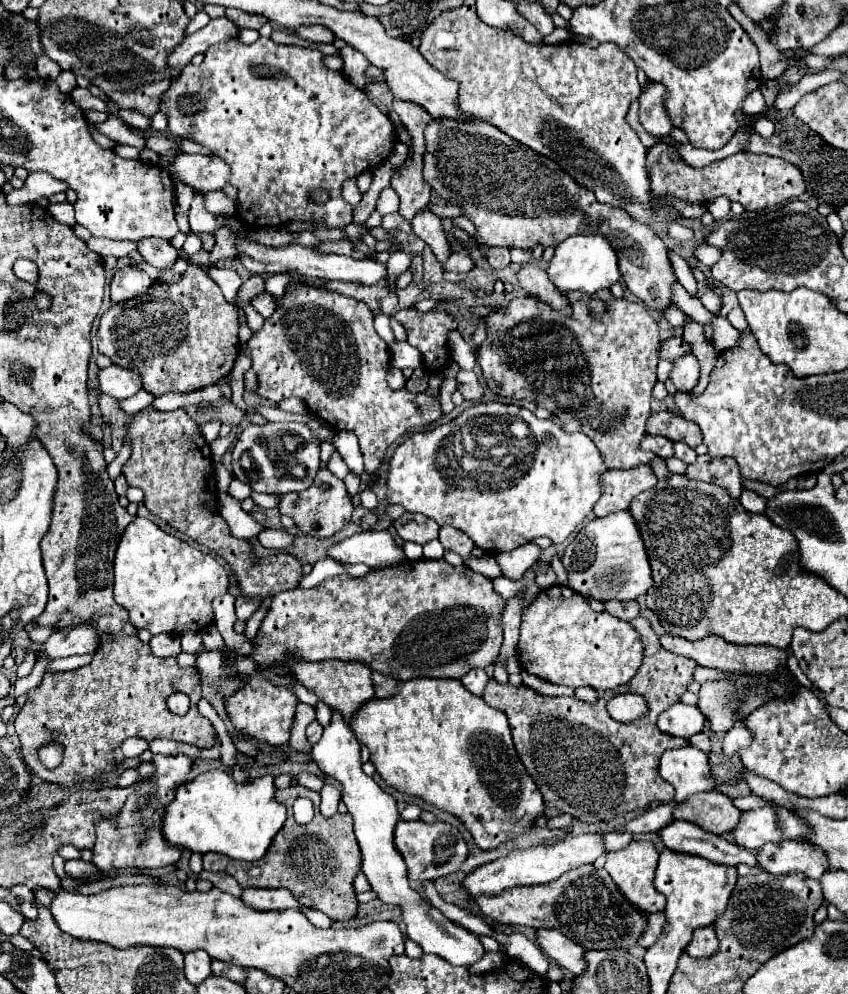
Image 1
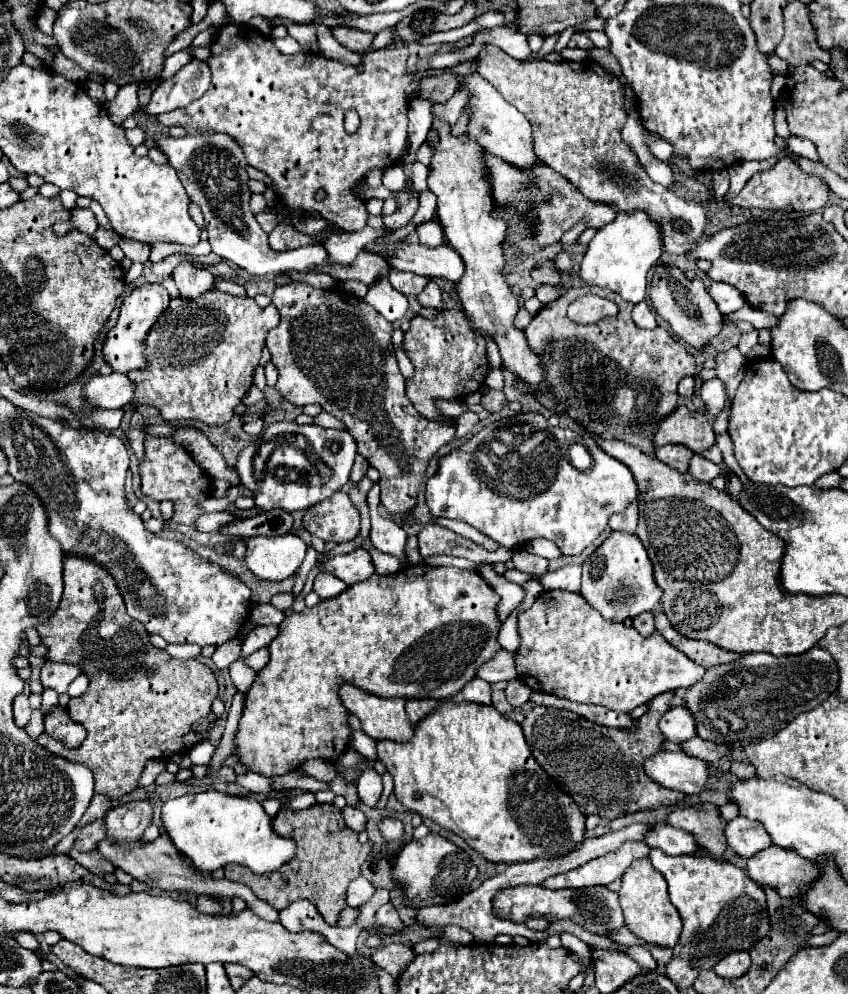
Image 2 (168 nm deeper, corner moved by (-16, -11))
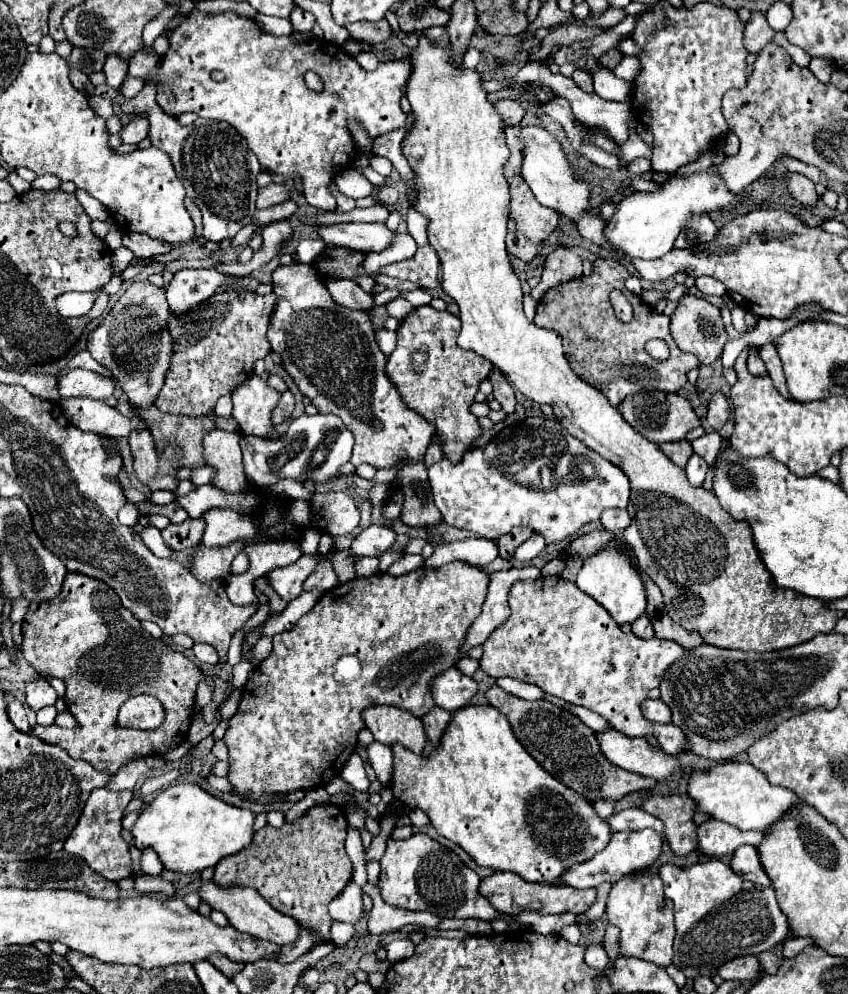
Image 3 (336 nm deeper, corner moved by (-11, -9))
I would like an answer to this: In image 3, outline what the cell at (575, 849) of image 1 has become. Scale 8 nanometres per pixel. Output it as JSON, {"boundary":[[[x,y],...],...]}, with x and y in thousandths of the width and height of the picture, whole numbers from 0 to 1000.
{"boundary":[[[761,834],[761,836],[737,836],[737,838],[723,838],[718,850],[702,858],[702,862],[697,866],[690,866],[690,868],[683,868],[683,870],[676,870],[676,874],[669,874],[664,880],[662,880],[662,886],[664,890],[671,890],[671,892],[678,892],[678,894],[692,894],[692,892],[706,892],[711,886],[718,886],[718,888],[725,888],[730,882],[739,880],[739,878],[746,878],[746,876],[756,876],[761,872],[765,872],[779,858],[779,842],[768,836],[768,834]]]}

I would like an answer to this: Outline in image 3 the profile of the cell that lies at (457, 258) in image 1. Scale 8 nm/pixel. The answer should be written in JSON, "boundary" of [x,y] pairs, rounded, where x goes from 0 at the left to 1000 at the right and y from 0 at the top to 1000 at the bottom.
{"boundary":[[[454,224],[383,226],[376,230],[376,236],[386,246],[412,248],[428,255],[454,253],[456,248],[463,246],[463,240],[466,240],[466,234],[459,232]]]}

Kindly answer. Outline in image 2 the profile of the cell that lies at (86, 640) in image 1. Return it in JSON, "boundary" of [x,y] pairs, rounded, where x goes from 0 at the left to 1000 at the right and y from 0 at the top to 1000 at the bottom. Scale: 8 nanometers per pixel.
{"boundary":[[[52,667],[50,677],[47,677],[47,687],[52,693],[64,693],[66,697],[75,697],[83,689],[94,679],[94,671],[75,669],[75,667]]]}

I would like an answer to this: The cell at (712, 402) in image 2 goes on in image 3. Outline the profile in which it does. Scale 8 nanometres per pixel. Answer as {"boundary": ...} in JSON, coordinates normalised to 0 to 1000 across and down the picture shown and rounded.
{"boundary":[[[843,393],[838,397],[836,407],[834,407],[834,426],[841,432],[850,432],[860,422],[862,422],[860,405],[857,405],[857,401],[855,401],[855,397],[850,393]]]}

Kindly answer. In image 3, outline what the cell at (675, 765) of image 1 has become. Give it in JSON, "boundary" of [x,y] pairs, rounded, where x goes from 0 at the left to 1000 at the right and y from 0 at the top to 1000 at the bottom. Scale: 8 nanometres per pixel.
{"boundary":[[[718,733],[704,737],[704,743],[713,762],[732,774],[768,782],[772,786],[784,786],[803,776],[803,766],[796,760],[782,758],[782,754],[765,749],[758,741],[744,743],[725,733]]]}

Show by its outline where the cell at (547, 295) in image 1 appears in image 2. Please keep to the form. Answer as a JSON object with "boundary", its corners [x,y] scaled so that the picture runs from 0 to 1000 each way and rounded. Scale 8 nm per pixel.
{"boundary":[[[630,269],[627,271],[627,281],[634,285],[660,285],[660,275],[651,269]]]}

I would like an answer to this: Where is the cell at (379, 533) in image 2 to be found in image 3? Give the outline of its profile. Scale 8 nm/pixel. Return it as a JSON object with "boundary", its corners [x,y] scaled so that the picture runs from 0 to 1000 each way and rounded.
{"boundary":[[[438,528],[430,534],[426,534],[416,548],[414,556],[421,560],[449,560],[463,546],[468,536],[456,528]]]}

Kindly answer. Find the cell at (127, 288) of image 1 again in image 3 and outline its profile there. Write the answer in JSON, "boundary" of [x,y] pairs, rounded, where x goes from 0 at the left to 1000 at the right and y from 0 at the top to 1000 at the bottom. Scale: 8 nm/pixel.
{"boundary":[[[157,283],[103,341],[103,353],[114,365],[133,375],[136,383],[162,409],[180,407],[199,371],[202,337],[197,335],[197,319],[199,307],[195,291],[183,289],[176,283]]]}

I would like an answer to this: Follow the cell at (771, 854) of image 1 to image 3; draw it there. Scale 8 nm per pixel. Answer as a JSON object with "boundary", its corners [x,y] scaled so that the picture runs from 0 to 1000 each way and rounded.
{"boundary":[[[876,850],[864,858],[864,866],[862,866],[862,874],[867,878],[871,878],[876,884],[888,886],[897,892],[909,892],[909,884],[904,882],[897,866],[895,866],[895,858],[893,852],[888,850]]]}

